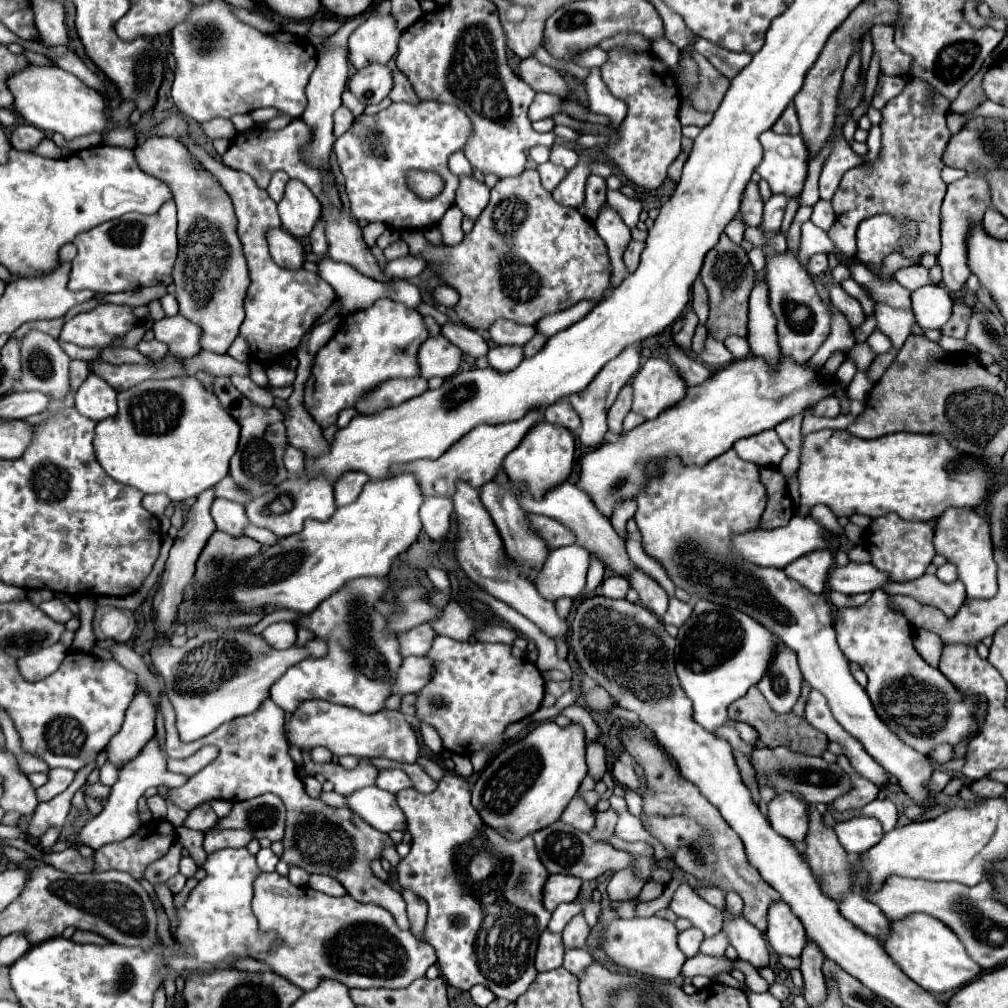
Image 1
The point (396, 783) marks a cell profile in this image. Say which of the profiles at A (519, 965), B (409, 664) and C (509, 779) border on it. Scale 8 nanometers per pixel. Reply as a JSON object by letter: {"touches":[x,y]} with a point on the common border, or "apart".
{"A":{"touches":[403,789]},"B":"apart","C":"apart"}

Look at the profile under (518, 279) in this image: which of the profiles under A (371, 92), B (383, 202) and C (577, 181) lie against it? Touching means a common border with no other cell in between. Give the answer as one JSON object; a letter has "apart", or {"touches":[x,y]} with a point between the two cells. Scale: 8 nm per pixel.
{"A":"apart","B":{"touches":[411,230]},"C":{"touches":[561,203]}}

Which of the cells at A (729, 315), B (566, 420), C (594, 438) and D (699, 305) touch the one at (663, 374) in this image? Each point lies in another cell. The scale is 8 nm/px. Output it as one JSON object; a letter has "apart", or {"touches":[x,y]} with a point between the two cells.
{"A":"apart","B":"apart","C":{"touches":[636,371]},"D":"apart"}

